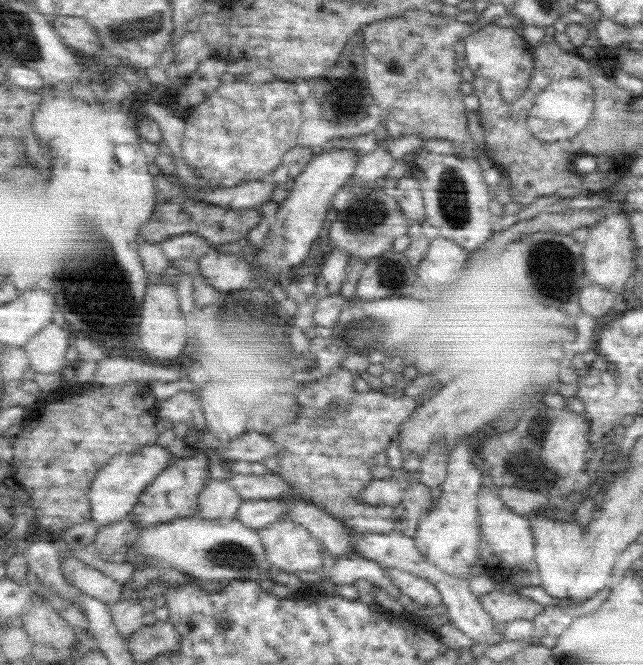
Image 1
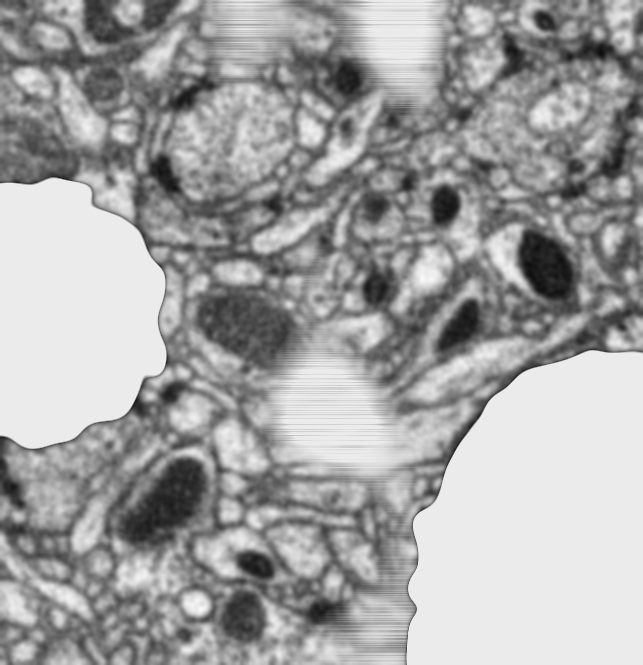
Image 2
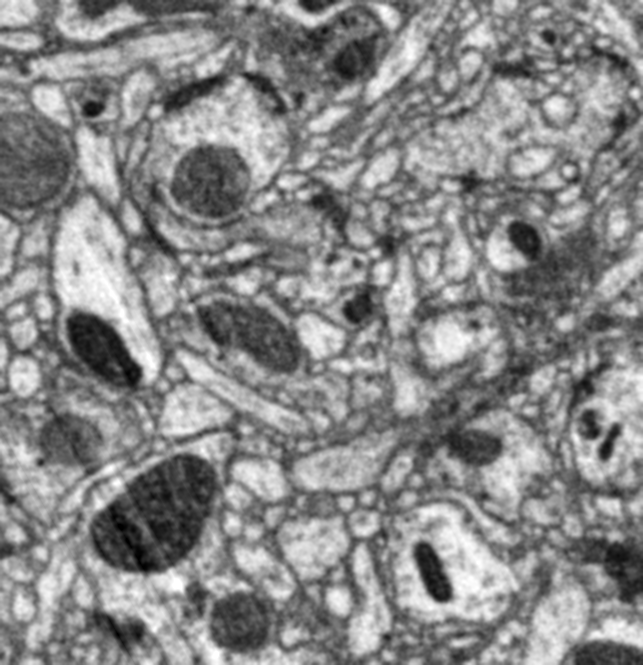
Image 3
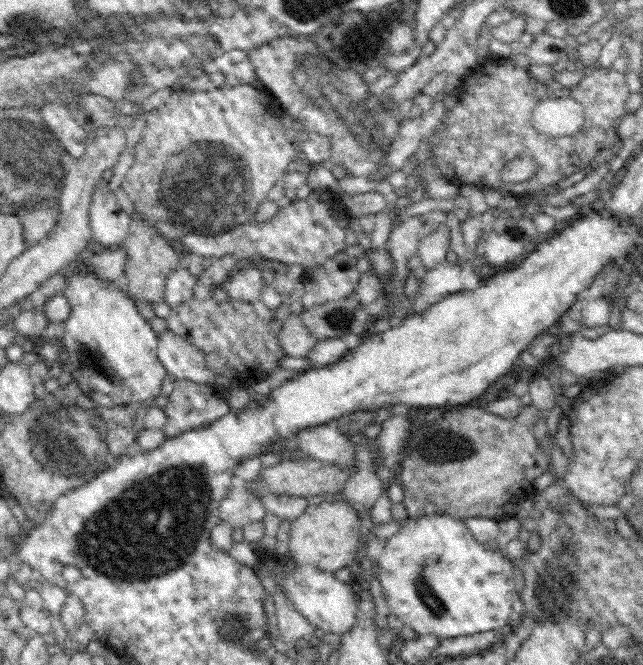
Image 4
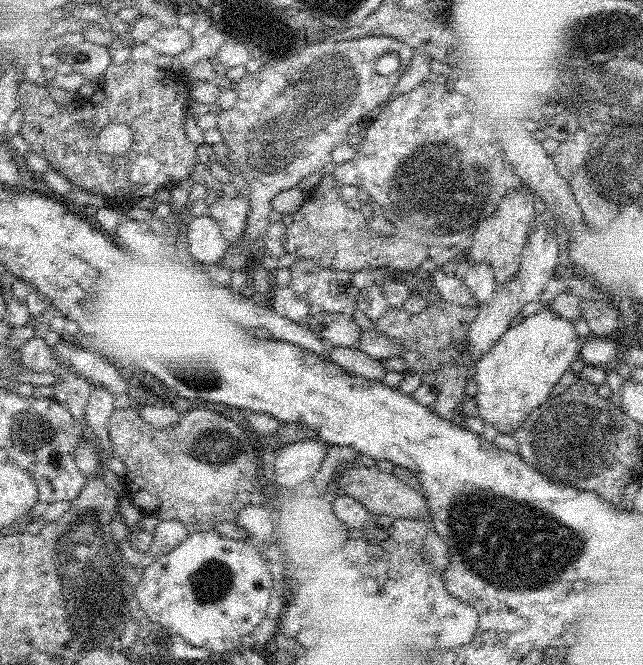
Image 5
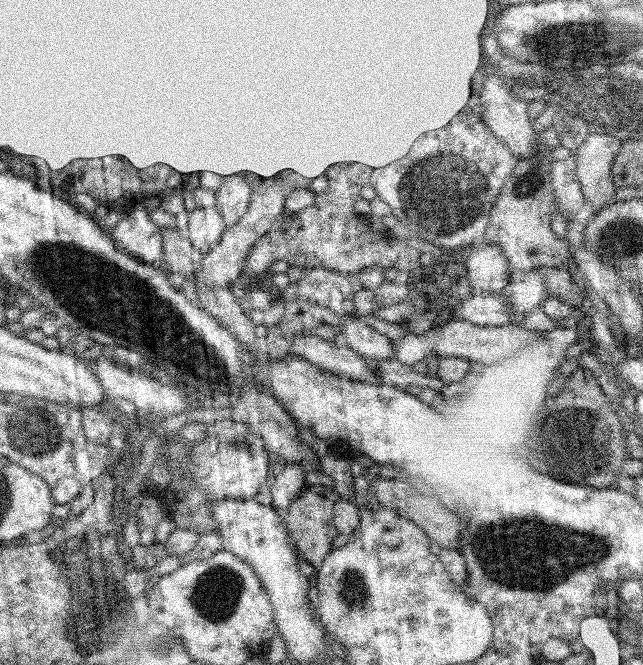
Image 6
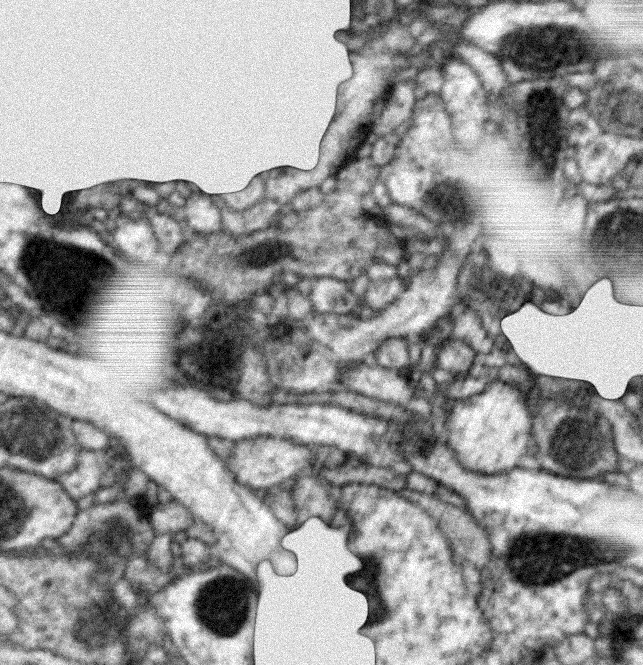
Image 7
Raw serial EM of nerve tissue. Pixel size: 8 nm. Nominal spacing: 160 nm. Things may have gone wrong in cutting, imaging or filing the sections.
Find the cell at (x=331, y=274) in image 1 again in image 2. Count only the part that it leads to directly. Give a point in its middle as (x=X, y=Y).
(x=340, y=238)

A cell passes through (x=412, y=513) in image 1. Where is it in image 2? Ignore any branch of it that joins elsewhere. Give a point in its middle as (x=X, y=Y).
(x=397, y=492)

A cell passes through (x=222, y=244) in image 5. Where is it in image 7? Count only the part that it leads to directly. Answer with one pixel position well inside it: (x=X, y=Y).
(x=203, y=217)

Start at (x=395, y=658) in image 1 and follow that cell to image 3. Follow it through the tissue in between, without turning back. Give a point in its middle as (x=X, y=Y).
(x=147, y=537)

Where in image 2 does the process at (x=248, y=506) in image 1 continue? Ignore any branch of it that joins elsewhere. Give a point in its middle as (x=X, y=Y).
(x=257, y=518)

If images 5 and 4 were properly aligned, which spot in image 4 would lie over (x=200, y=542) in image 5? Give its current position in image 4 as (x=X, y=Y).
(x=442, y=542)

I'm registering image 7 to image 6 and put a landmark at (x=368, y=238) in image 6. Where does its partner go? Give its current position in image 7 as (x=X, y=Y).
(x=368, y=238)

